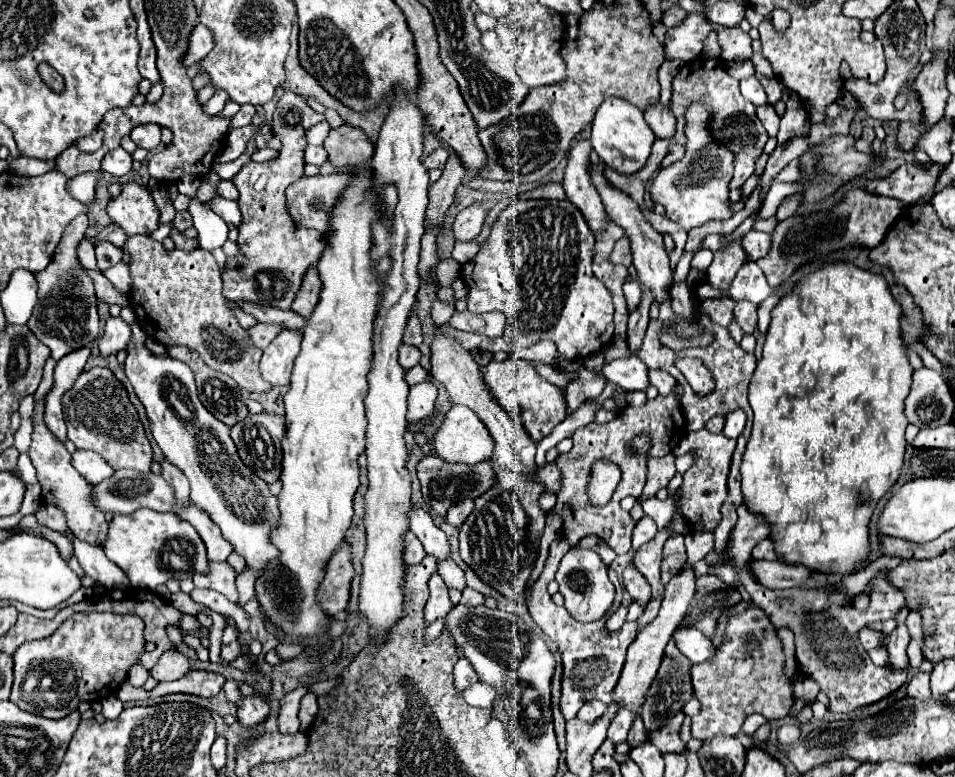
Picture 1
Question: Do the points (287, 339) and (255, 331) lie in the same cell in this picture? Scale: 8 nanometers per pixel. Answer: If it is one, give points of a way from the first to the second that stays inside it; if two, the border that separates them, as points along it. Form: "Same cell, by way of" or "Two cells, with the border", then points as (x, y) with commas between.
Two cells, with the border (263, 351), (272, 343), (272, 340), (274, 340), (274, 338), (276, 338), (276, 336), (278, 336), (278, 334), (283, 329)

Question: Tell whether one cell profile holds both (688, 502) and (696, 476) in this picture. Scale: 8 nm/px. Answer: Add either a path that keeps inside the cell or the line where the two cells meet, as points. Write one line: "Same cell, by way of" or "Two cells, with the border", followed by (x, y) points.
Same cell, by way of (694, 491)

